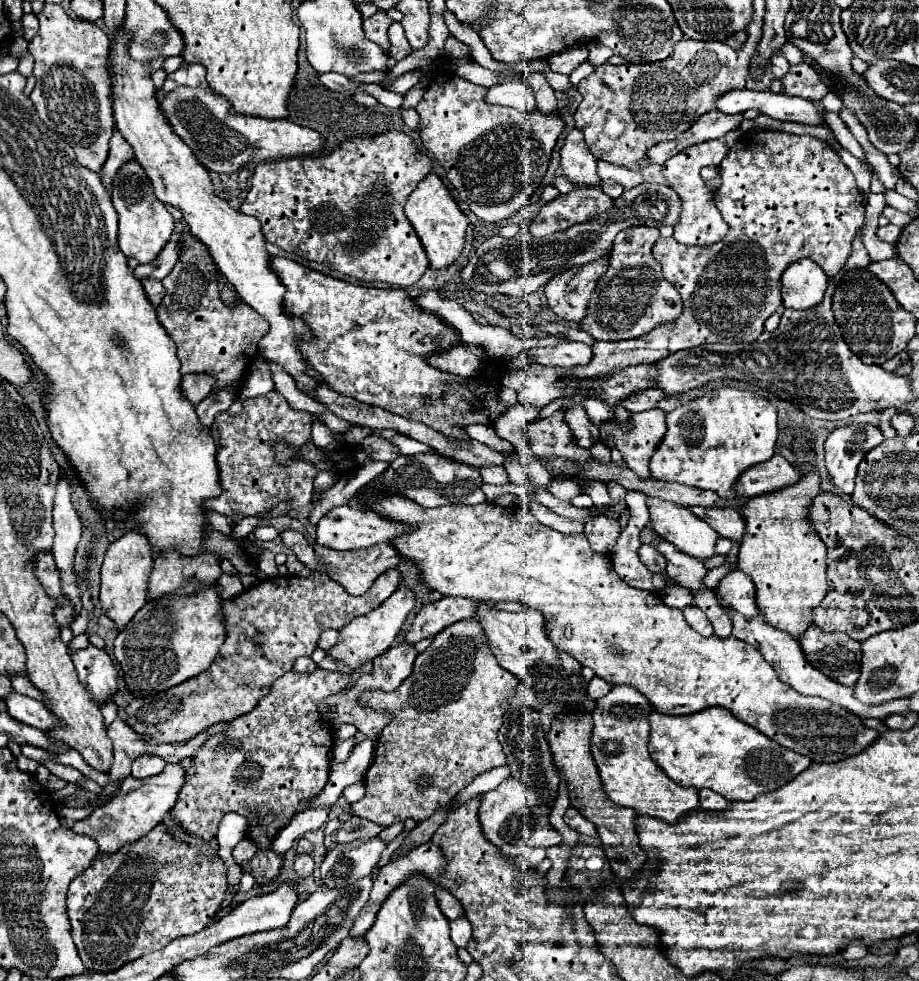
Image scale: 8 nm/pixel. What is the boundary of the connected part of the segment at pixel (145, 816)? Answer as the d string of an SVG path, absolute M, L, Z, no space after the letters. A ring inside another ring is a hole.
M168 763L162 773L154 777L146 777L146 779L136 779L128 775L120 783L120 793L114 799L110 799L106 805L96 807L88 819L76 821L72 831L92 835L100 845L100 853L114 853L124 843L138 841L156 823L164 819L170 807L174 807L178 799L178 791L184 785L184 781L186 781L186 769L180 763Z

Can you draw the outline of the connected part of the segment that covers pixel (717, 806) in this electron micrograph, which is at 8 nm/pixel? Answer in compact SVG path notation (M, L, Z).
M710 789L700 791L700 807L702 809L706 809L706 811L726 811L728 805L730 803L722 795L718 795L718 793L710 791Z

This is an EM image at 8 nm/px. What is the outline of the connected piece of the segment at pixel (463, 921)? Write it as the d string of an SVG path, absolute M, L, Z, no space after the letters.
M458 917L450 921L450 937L456 947L466 947L466 943L472 937L472 925L468 923L466 917Z

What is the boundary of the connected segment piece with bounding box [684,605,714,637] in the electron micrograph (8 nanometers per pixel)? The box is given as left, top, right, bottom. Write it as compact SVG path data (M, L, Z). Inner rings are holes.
M688 605L688 607L684 609L684 617L686 617L688 625L690 625L694 631L698 631L700 635L710 637L710 635L714 633L714 631L712 631L712 623L708 621L708 617L706 617L696 605Z

